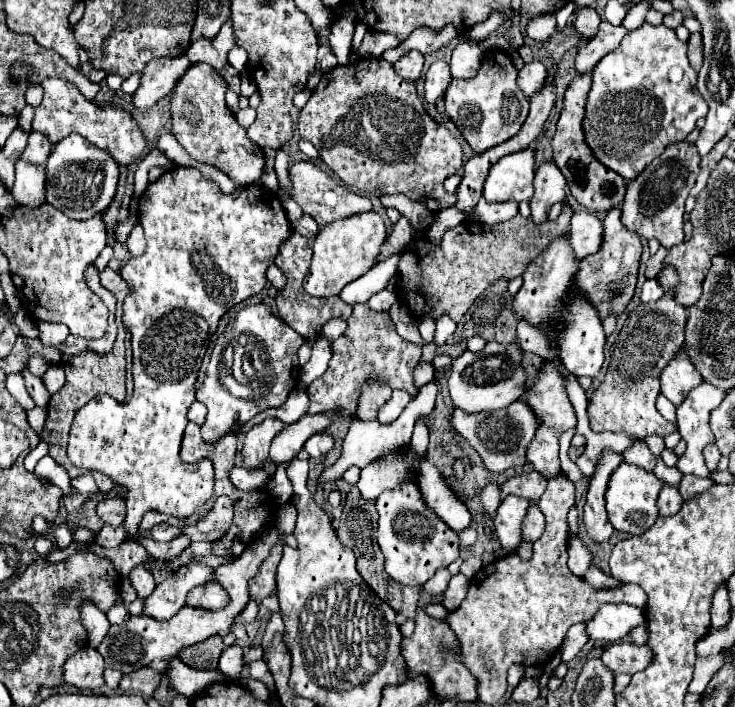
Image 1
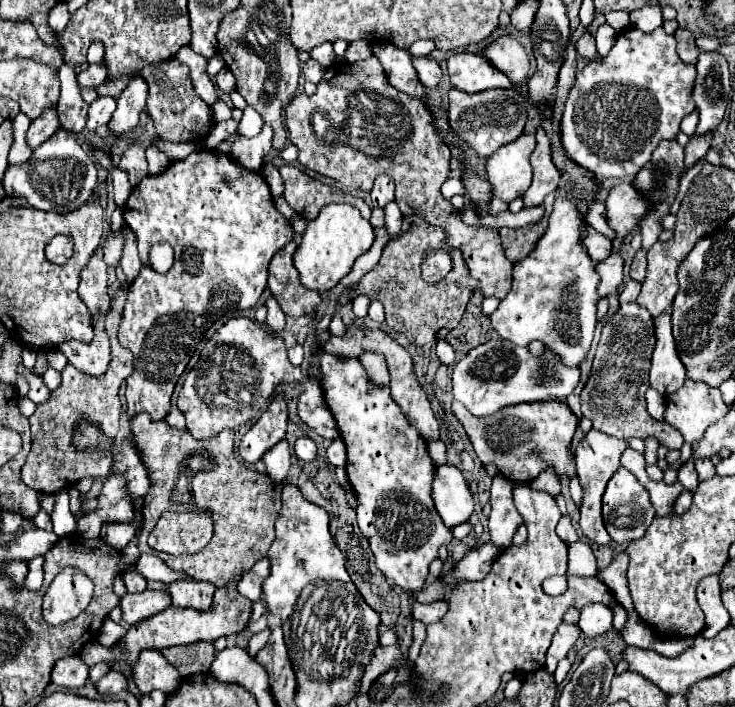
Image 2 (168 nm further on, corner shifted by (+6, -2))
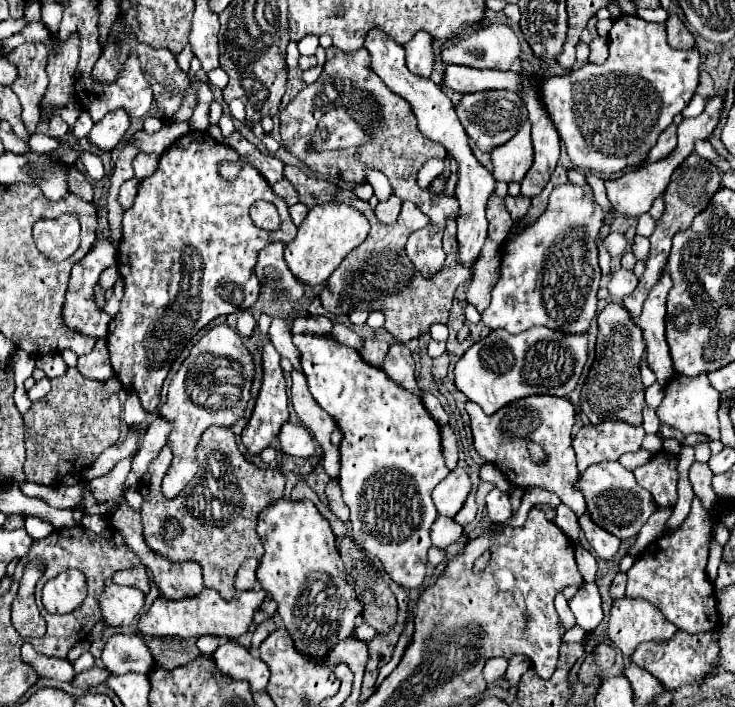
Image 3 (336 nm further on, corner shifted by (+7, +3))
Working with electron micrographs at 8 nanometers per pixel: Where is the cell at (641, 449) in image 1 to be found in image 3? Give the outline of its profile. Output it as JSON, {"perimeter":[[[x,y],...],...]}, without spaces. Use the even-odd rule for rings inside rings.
{"perimeter":[[[666,452],[652,456],[652,462],[634,470],[636,482],[648,490],[658,508],[676,504],[676,486],[678,486],[678,458]]]}

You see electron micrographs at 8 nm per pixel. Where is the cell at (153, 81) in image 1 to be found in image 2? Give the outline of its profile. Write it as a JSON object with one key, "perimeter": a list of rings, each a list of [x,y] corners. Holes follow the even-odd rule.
{"perimeter":[[[139,75],[131,77],[121,97],[117,99],[117,109],[113,113],[113,119],[109,121],[109,127],[113,129],[115,135],[121,135],[137,127],[141,111],[147,105],[147,95],[149,87],[145,87],[145,79],[139,79]]]}

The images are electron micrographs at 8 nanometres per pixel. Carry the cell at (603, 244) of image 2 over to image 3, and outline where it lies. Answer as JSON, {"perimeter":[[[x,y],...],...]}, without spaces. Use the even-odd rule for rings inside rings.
{"perimeter":[[[612,232],[612,234],[608,234],[608,238],[604,240],[604,246],[608,248],[608,252],[610,252],[612,256],[620,256],[620,254],[624,254],[624,250],[626,250],[626,238],[624,238],[624,234]]]}

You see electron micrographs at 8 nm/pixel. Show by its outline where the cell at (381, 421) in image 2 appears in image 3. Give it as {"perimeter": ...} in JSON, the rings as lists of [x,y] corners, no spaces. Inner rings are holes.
{"perimeter":[[[296,334],[294,344],[302,356],[302,370],[308,380],[310,394],[344,432],[340,444],[338,482],[342,488],[344,504],[350,508],[352,536],[356,544],[376,556],[384,564],[386,574],[396,584],[408,590],[420,588],[426,574],[426,552],[432,546],[430,526],[438,516],[430,494],[434,486],[450,474],[442,456],[440,426],[428,414],[420,402],[420,396],[404,390],[400,384],[388,378],[384,370],[364,362],[354,348],[328,338],[328,334]]]}

